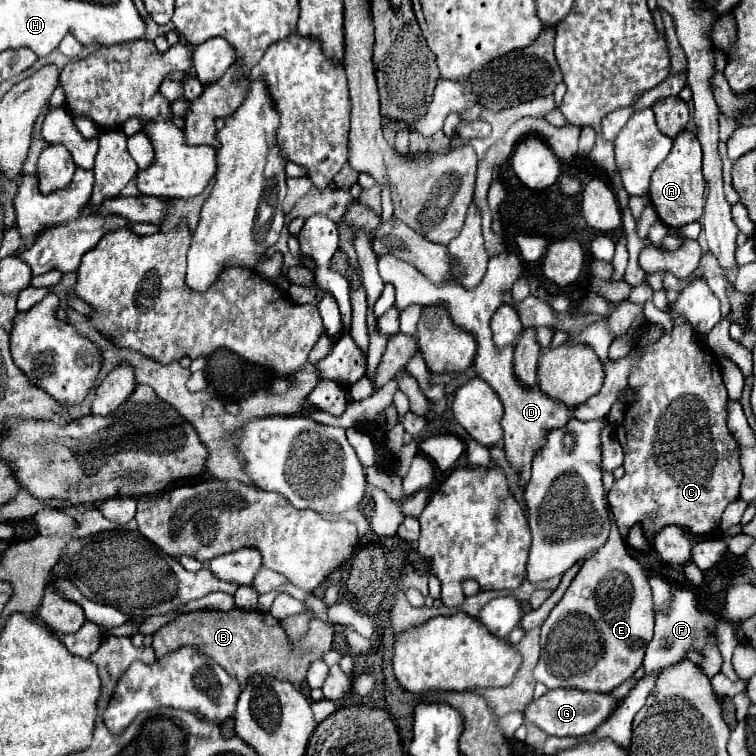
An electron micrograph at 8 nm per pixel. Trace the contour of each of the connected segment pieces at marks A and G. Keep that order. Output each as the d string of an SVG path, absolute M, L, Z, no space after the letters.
M683 130L673 140L669 156L657 166L651 176L649 196L655 212L667 226L683 226L687 222L699 220L705 204L705 180L701 174L701 146L693 132Z
M557 688L557 690L549 690L545 696L537 700L531 700L525 706L523 716L525 720L545 730L549 736L583 736L593 732L605 718L609 718L615 702L617 700L613 700L609 694L581 692L575 688Z

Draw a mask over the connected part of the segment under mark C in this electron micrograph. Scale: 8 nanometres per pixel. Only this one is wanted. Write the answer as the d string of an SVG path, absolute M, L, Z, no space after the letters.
M679 318L675 320L673 332L663 334L659 342L649 346L641 362L631 370L629 386L637 388L637 400L625 410L625 420L615 430L625 452L625 476L613 484L607 496L621 534L627 534L637 522L643 524L649 540L657 528L667 524L689 528L695 534L709 534L719 528L725 506L739 496L743 478L739 448L725 424L727 390L721 380L719 360L713 356L711 350L703 350L703 346L693 342L693 328Z

